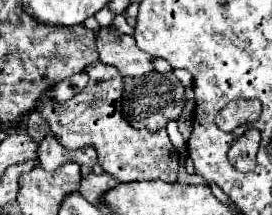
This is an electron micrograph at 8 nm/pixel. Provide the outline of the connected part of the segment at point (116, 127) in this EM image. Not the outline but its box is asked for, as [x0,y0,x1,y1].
[39,63,179,183]

